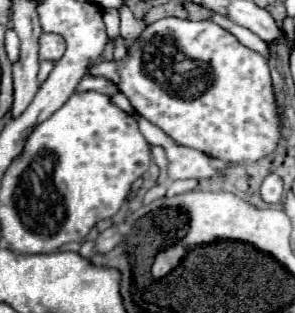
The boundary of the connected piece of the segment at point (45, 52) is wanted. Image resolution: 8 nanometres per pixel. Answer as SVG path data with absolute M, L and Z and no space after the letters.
M43 33L39 37L39 59L57 61L57 59L61 59L63 53L65 53L65 41L61 39L61 35Z

